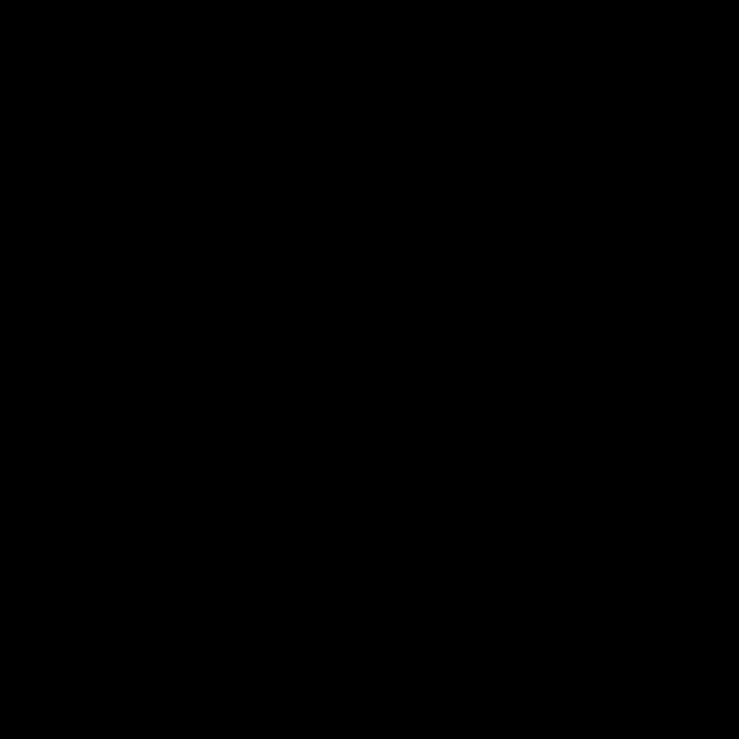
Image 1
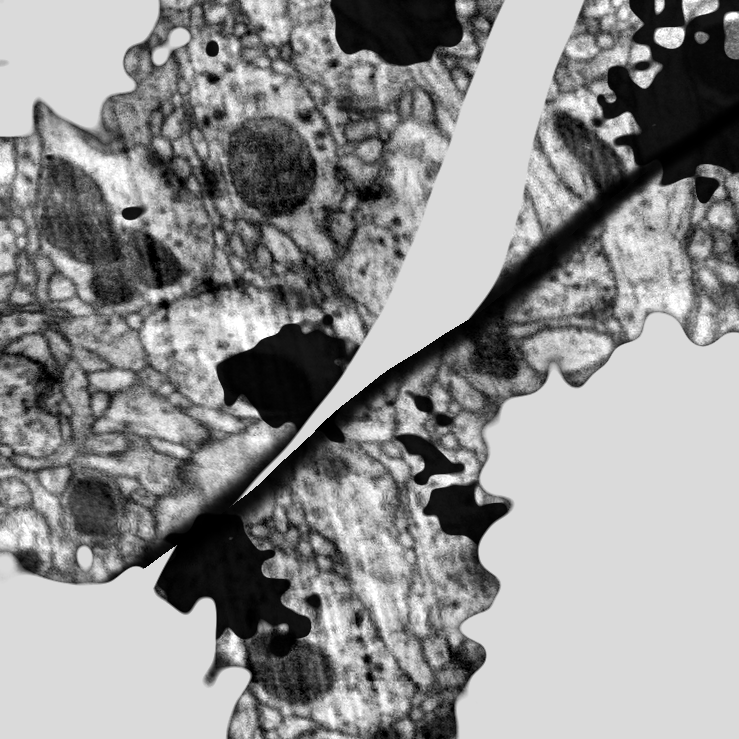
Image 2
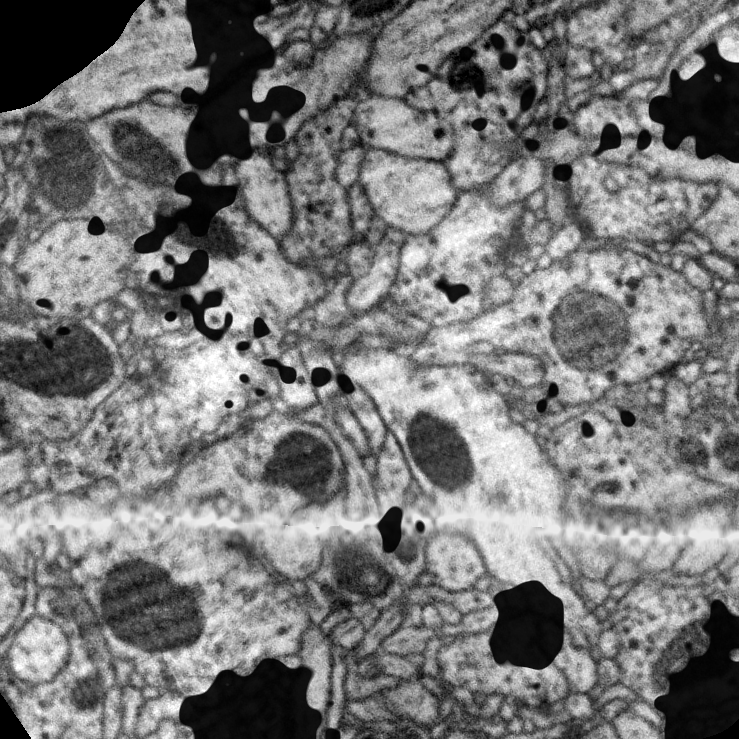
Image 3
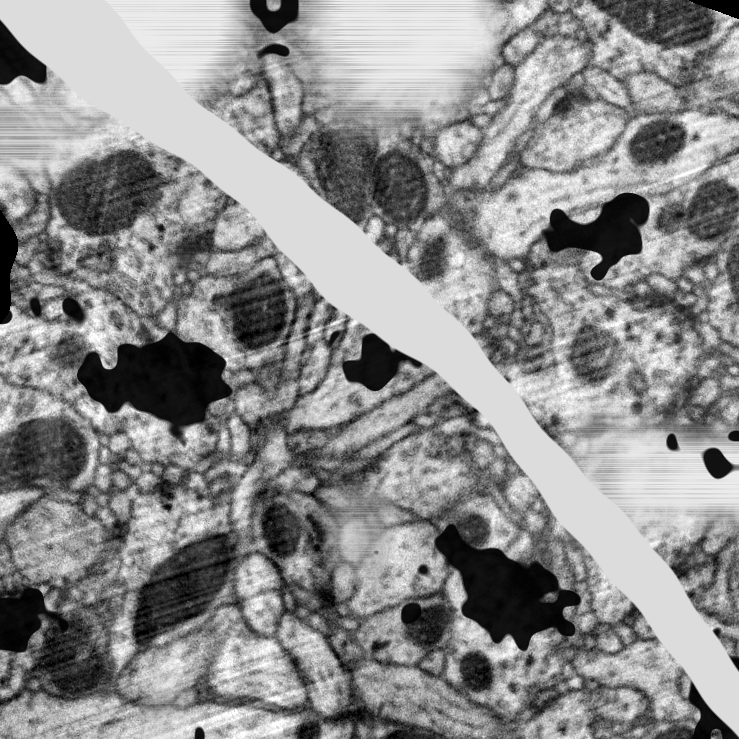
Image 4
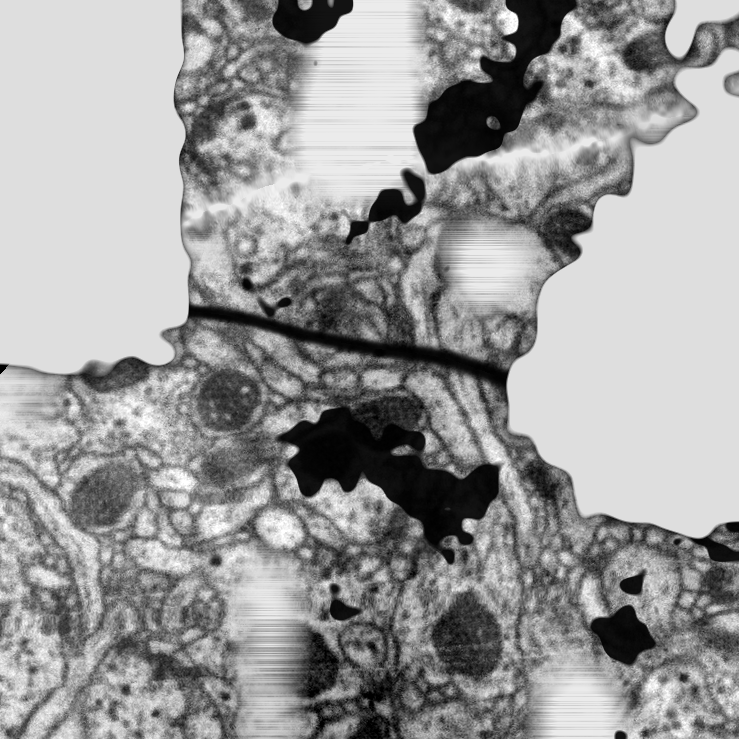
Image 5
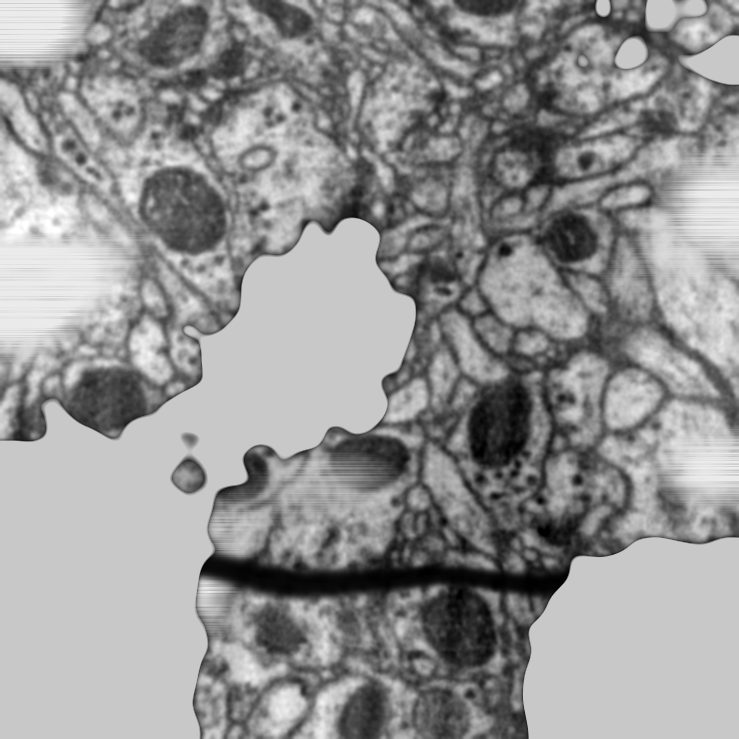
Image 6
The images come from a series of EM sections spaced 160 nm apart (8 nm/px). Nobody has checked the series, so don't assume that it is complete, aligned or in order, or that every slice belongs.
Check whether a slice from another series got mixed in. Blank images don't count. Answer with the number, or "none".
none

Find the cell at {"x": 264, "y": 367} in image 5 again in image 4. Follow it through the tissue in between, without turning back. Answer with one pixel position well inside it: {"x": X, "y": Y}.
{"x": 323, "y": 307}

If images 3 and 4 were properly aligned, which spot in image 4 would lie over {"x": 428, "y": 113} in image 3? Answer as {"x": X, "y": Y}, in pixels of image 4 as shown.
{"x": 444, "y": 636}

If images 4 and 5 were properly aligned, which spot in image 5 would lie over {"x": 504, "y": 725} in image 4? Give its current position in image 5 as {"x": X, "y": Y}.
{"x": 607, "y": 114}

